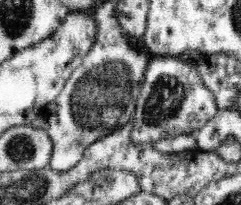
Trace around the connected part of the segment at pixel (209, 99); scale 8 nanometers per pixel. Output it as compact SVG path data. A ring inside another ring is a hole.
M159 56L148 63L131 122L131 143L142 144L197 133L218 112L213 92L205 86L196 66L176 56Z

